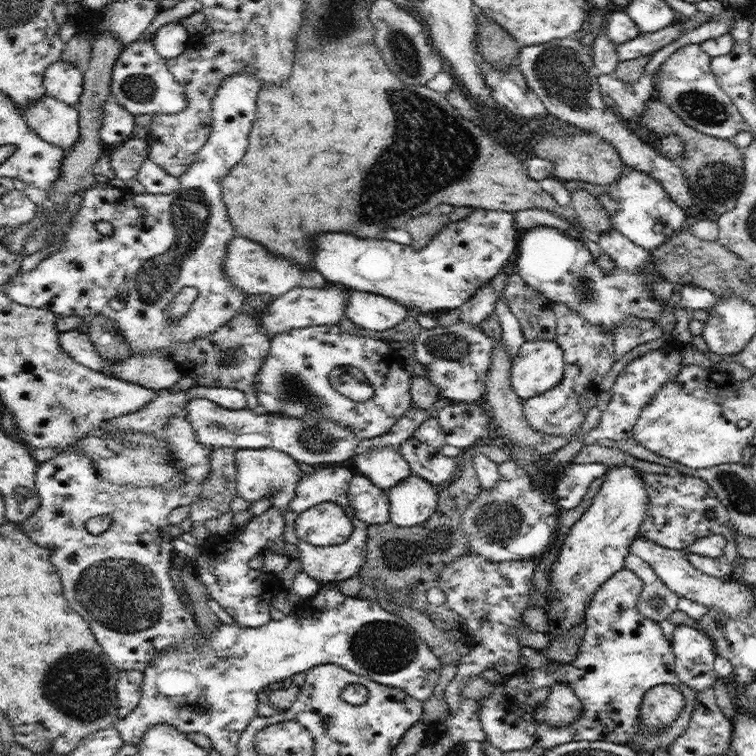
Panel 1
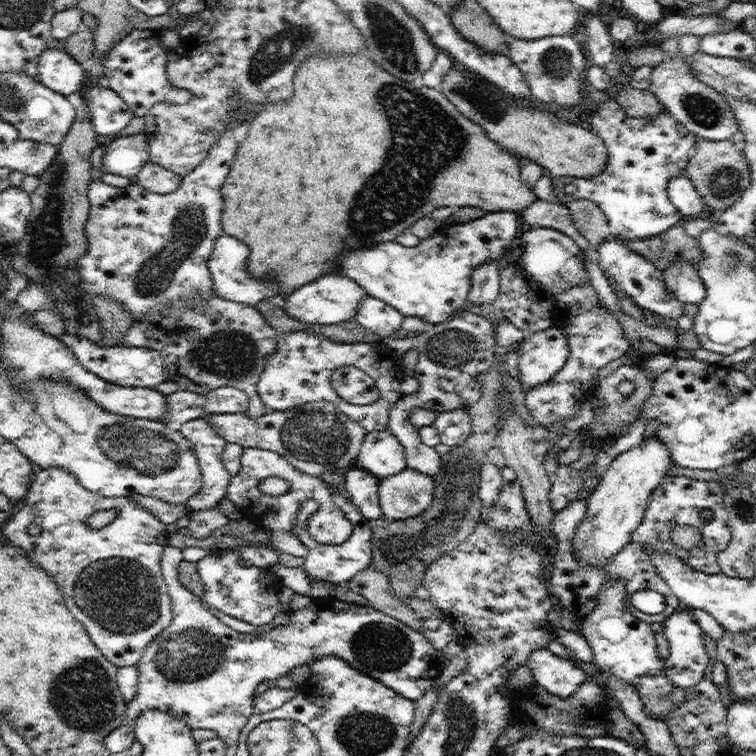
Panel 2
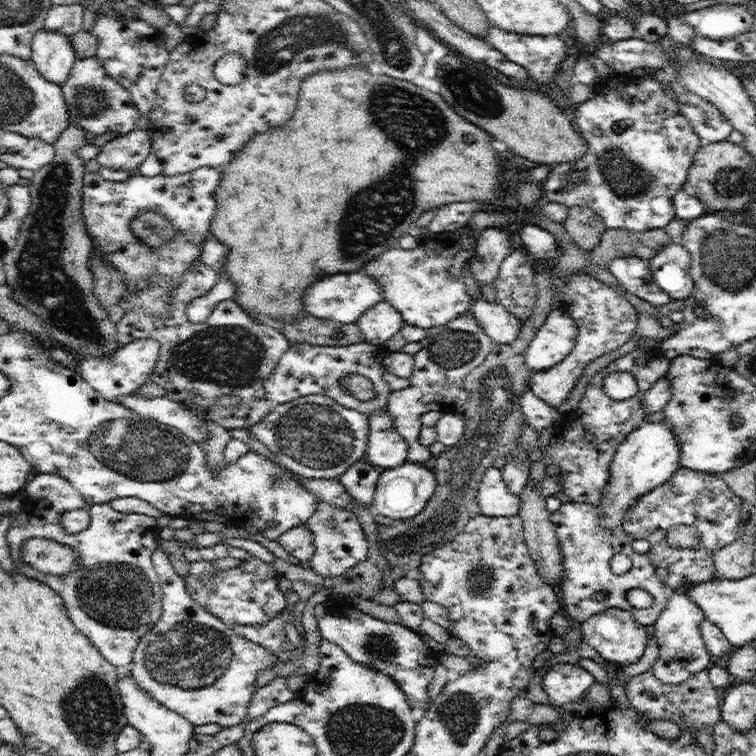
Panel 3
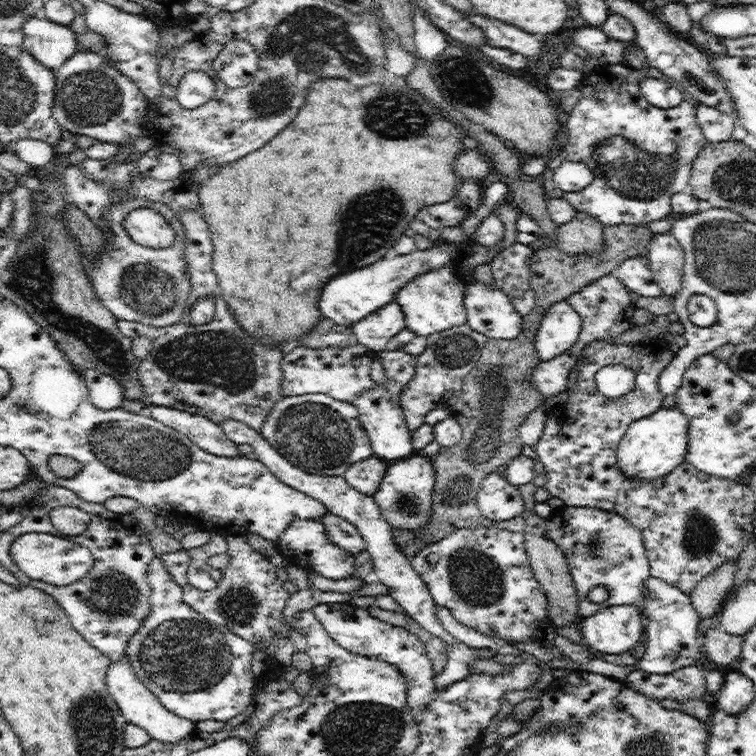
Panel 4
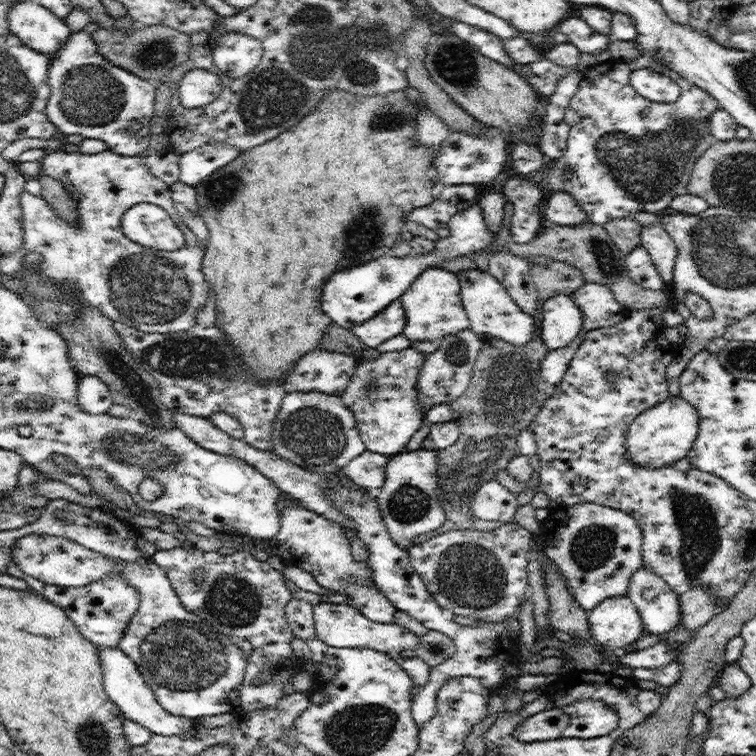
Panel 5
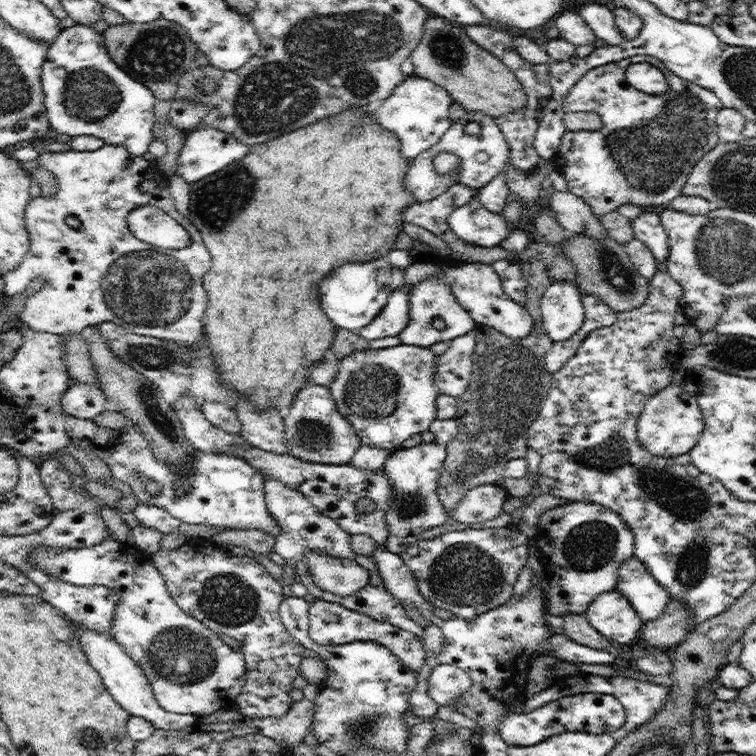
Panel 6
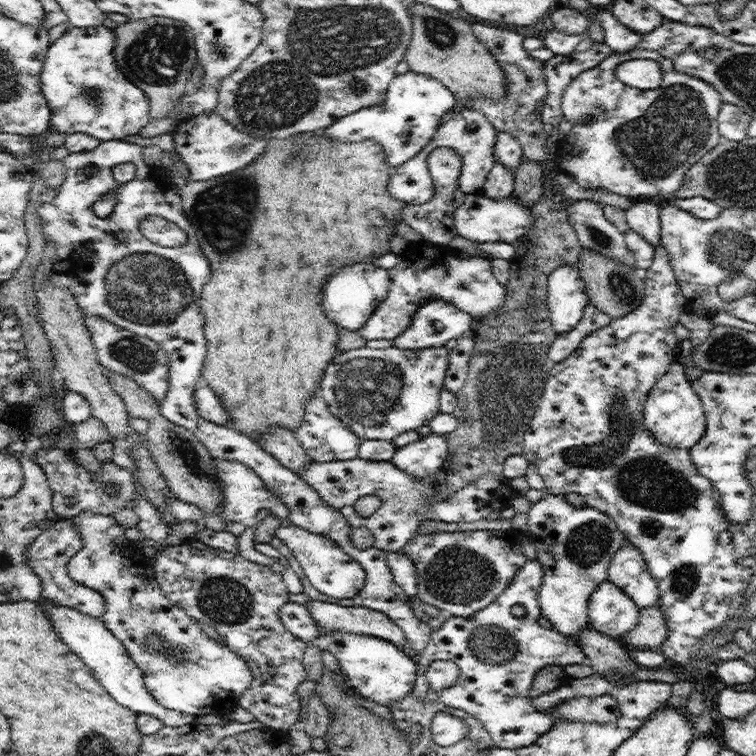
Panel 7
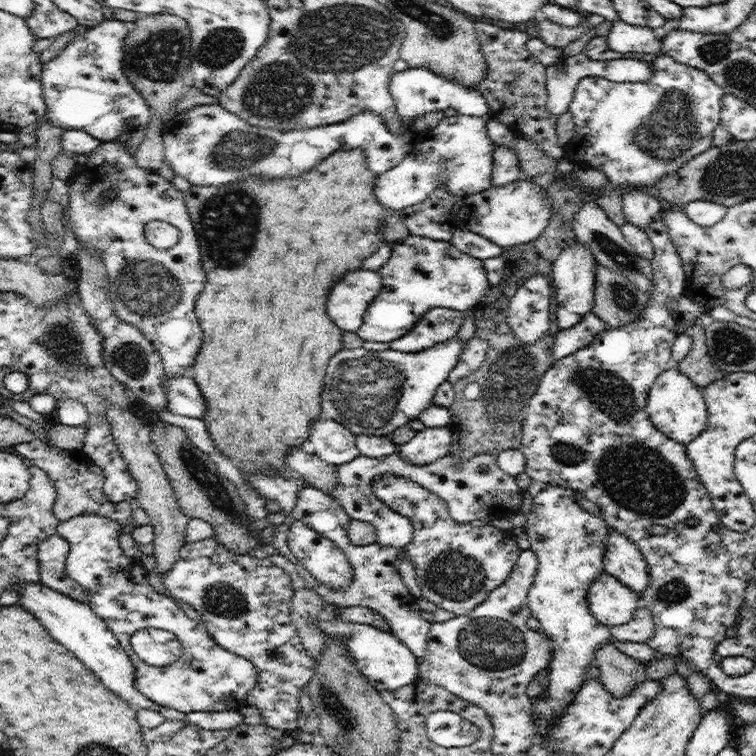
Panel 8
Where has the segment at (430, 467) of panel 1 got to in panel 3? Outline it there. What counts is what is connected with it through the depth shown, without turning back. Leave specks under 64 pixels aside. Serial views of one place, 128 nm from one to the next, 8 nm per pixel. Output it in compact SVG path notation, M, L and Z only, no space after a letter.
M470 312L447 322L444 326L433 326L421 340L422 348L413 355L414 366L410 384L400 391L392 391L388 397L387 410L393 418L396 430L407 442L407 460L431 465L434 455L419 441L422 428L421 416L430 411L456 413L468 401L463 387L464 377L478 368L488 356L493 340L484 332L483 326Z

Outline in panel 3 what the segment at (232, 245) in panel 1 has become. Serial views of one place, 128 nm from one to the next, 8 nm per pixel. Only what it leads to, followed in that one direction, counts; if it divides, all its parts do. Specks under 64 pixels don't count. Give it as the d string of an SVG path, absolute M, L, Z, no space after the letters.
M210 234L205 239L202 248L200 259L217 273L217 281L204 296L191 300L186 307L186 316L191 323L204 322L210 316L213 307L224 300L234 299L234 292L236 292L234 284L224 272L224 258L228 254L226 246Z

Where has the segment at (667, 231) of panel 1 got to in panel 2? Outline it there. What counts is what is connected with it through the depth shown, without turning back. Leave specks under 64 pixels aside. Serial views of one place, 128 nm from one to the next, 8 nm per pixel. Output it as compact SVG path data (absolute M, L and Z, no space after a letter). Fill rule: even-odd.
M611 96L599 103L598 109L589 116L589 130L604 141L606 165L602 173L592 178L556 177L554 178L554 194L559 203L570 203L572 200L587 200L603 210L608 219L613 234L625 240L650 238L666 232L674 225L681 224L685 218L683 214L670 203L668 198L668 182L675 176L685 173L688 162L694 155L697 137L691 134L682 124L678 123L672 115L663 108L662 112L654 117L631 118ZM566 184L576 185L576 192L567 196L564 194Z

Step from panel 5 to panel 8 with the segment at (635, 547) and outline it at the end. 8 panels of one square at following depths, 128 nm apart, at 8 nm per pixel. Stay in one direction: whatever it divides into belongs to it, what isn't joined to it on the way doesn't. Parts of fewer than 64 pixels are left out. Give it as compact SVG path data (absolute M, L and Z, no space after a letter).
M543 483L542 490L533 498L532 509L526 515L527 521L524 526L528 542L530 542L529 549L538 559L538 570L528 593L528 608L530 608L532 617L540 623L538 632L544 634L545 638L554 644L552 658L546 667L547 692L533 701L533 719L537 722L535 727L538 742L544 742L550 736L549 728L553 722L565 713L567 706L574 700L574 695L584 686L588 668L594 665L596 650L612 640L609 628L596 621L590 613L587 600L590 586L601 574L605 573L603 554L611 527L600 515L595 516L578 505L574 499L577 493L569 486Z

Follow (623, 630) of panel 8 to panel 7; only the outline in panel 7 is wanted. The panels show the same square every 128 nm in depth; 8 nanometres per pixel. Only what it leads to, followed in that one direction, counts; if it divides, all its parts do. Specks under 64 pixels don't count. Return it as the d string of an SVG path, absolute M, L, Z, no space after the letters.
M659 606L640 610L638 625L621 636L623 642L633 646L644 646L650 650L658 649L668 638L666 618Z

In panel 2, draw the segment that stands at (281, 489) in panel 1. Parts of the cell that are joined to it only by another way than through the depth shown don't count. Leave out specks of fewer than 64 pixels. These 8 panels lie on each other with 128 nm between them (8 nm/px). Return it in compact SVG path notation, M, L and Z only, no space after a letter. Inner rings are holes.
M243 448L241 456L241 470L236 476L231 477L225 496L239 506L240 517L253 520L260 528L270 532L277 530L290 531L305 500L314 499L319 506L332 505L331 485L322 481L317 476L303 473L298 470L286 457L271 450L261 448ZM268 476L278 476L288 482L288 491L278 497L271 497L262 493L260 482Z

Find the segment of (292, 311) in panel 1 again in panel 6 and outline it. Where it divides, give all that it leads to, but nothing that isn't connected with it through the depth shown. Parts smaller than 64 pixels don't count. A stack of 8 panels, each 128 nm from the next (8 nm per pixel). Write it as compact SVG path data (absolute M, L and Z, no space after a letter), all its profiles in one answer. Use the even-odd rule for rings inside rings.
M473 196L471 203L459 206L449 216L449 229L462 240L482 247L495 247L501 244L513 231L501 214L486 210ZM387 257L371 262L344 264L330 272L320 284L320 304L324 314L337 328L358 332L380 314L394 290L405 283L405 275L404 269L392 266Z

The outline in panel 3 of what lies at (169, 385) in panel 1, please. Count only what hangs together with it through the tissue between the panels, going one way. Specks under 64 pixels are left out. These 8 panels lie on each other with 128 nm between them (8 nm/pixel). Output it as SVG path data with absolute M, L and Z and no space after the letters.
M139 338L130 340L114 351L109 357L95 357L93 354L86 354L78 360L79 372L82 378L108 402L120 403L120 400L128 394L137 392L147 382L157 365L160 353L160 346L153 338Z

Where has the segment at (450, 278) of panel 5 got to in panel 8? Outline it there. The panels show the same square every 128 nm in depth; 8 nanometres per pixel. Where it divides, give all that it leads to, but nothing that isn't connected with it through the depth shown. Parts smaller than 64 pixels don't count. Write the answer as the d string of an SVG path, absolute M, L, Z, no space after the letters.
M436 307L430 309L408 334L389 342L392 350L417 353L436 346L439 342L454 338L465 319L459 310Z

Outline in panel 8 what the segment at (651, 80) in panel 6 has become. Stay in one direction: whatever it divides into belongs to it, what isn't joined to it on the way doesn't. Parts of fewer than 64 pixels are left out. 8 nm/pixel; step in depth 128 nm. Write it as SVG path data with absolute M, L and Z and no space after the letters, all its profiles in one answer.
M584 53L566 54L560 61L547 66L547 111L556 117L568 111L576 85L584 77L604 77L612 82L646 82L653 77L653 68L650 59L643 61L632 56L612 60L592 60Z

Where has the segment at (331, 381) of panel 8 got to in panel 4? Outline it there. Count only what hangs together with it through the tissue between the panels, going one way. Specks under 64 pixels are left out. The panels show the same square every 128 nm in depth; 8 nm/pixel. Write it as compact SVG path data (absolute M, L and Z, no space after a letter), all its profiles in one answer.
M403 348L395 351L384 349L378 354L387 374L387 382L377 384L373 389L365 390L354 400L354 406L359 410L359 419L370 439L373 454L388 462L398 461L400 458L415 453L411 432L405 421L405 414L400 407L402 389L412 380L417 365L417 356L405 352Z

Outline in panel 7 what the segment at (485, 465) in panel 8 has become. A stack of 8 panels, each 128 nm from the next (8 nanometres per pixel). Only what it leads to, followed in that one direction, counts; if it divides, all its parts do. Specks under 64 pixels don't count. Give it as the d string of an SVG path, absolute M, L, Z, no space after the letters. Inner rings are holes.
M360 458L344 461L310 463L301 476L328 506L340 511L348 521L350 528L367 528L373 534L374 547L386 551L400 551L401 548L418 532L423 520L442 520L445 522L476 522L489 519L512 506L512 500L520 496L504 476L483 476L468 486L456 490L450 496L437 494L439 488L437 475L425 480L418 480L400 470L390 460L374 462ZM360 496L378 496L381 508L368 518L360 518L354 512L354 504Z

